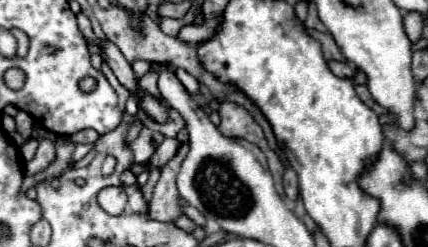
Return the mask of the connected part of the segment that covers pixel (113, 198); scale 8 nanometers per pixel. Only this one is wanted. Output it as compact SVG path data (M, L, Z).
M121 186L103 188L97 198L99 198L99 206L101 206L107 214L111 214L111 216L123 214L123 208L127 206L127 194L123 192Z

